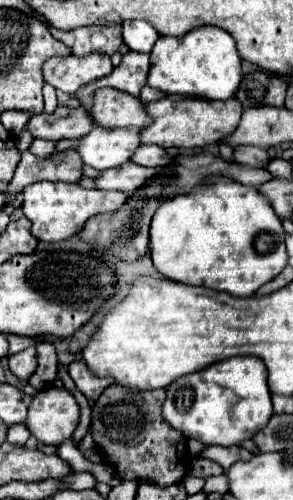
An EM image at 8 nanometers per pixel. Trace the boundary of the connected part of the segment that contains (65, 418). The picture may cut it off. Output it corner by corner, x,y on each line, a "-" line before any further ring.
65,387
39,391
29,405
25,425
31,435
47,445
59,445
69,439
79,423
79,405

